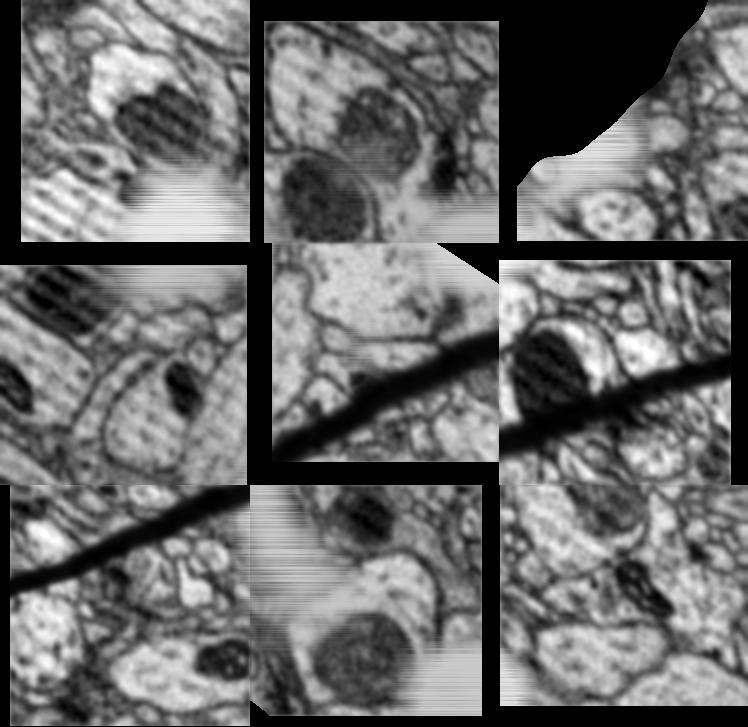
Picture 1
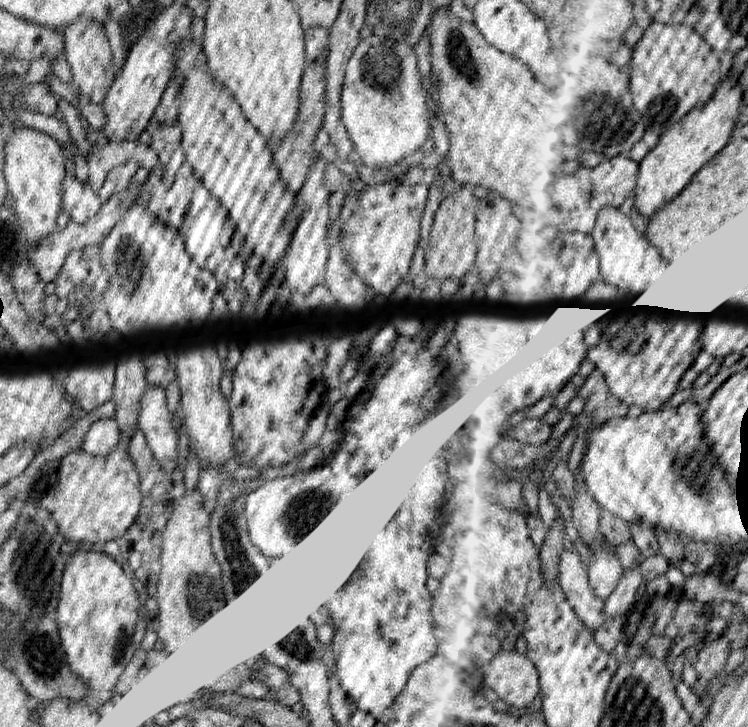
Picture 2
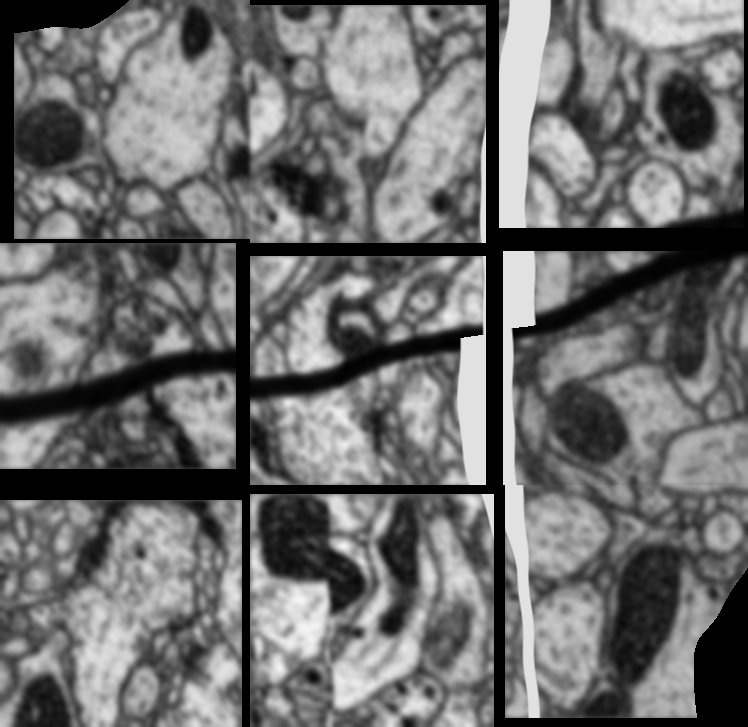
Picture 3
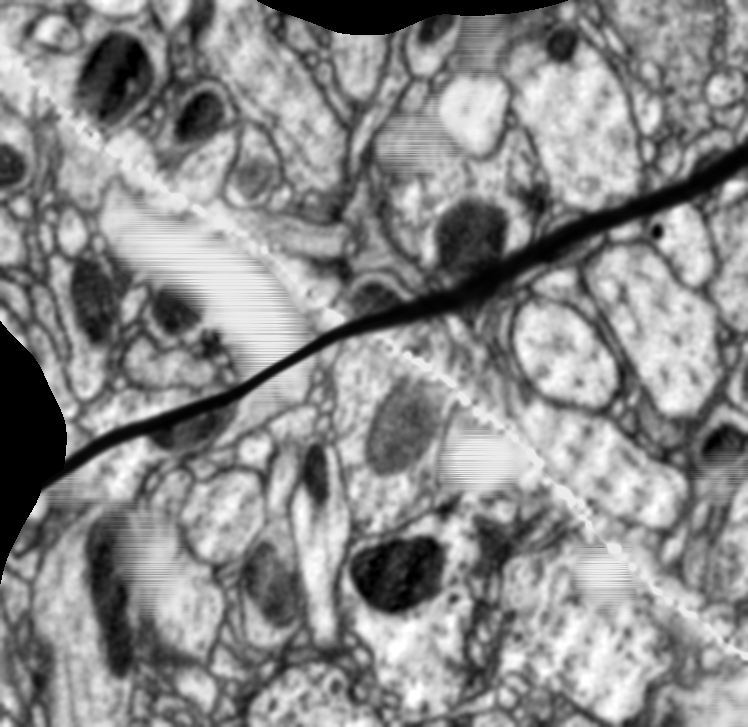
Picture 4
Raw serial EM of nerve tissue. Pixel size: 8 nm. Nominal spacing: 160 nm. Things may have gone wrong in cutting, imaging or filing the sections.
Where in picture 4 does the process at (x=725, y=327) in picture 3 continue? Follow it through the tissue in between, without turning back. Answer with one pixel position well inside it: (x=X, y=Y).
(x=44, y=310)

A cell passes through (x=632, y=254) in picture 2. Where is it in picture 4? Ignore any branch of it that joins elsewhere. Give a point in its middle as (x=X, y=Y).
(x=678, y=231)

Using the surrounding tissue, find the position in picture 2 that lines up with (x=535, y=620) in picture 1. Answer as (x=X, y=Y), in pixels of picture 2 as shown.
(x=259, y=299)

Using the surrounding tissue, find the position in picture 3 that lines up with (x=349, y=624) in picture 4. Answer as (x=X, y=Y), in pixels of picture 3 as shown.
(x=368, y=634)

